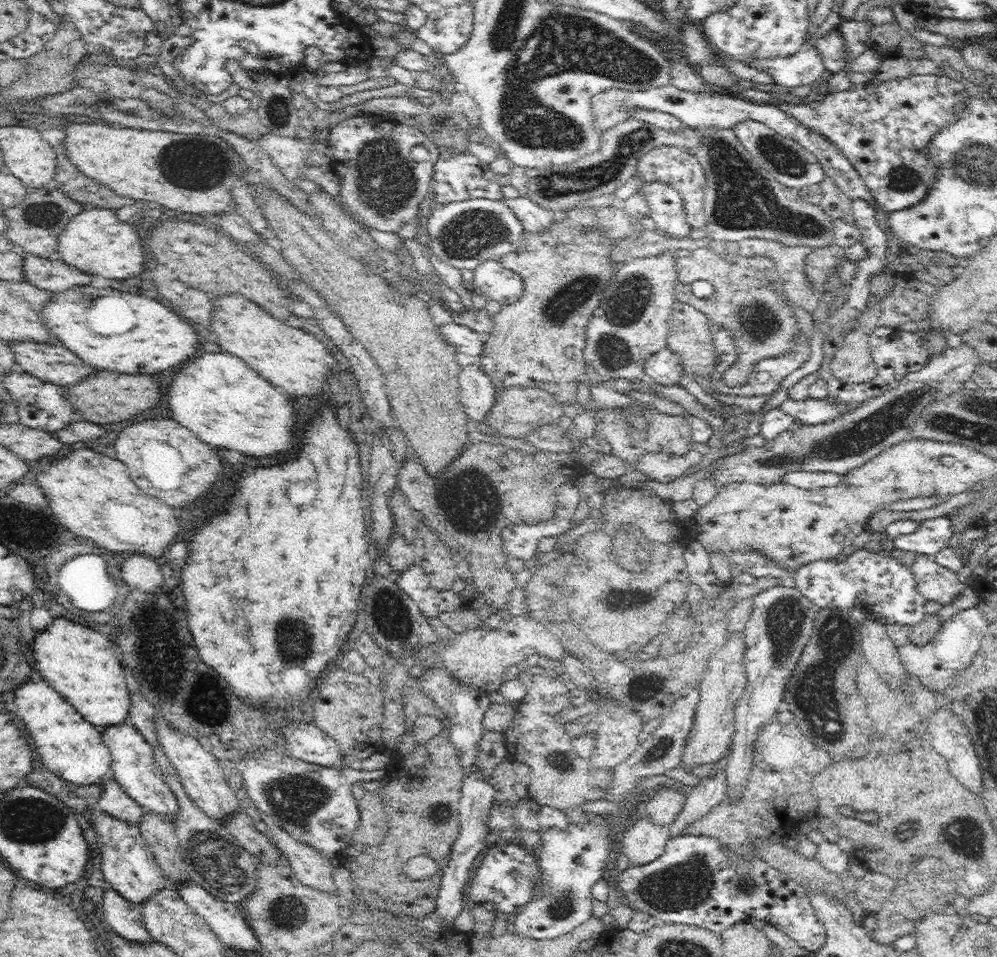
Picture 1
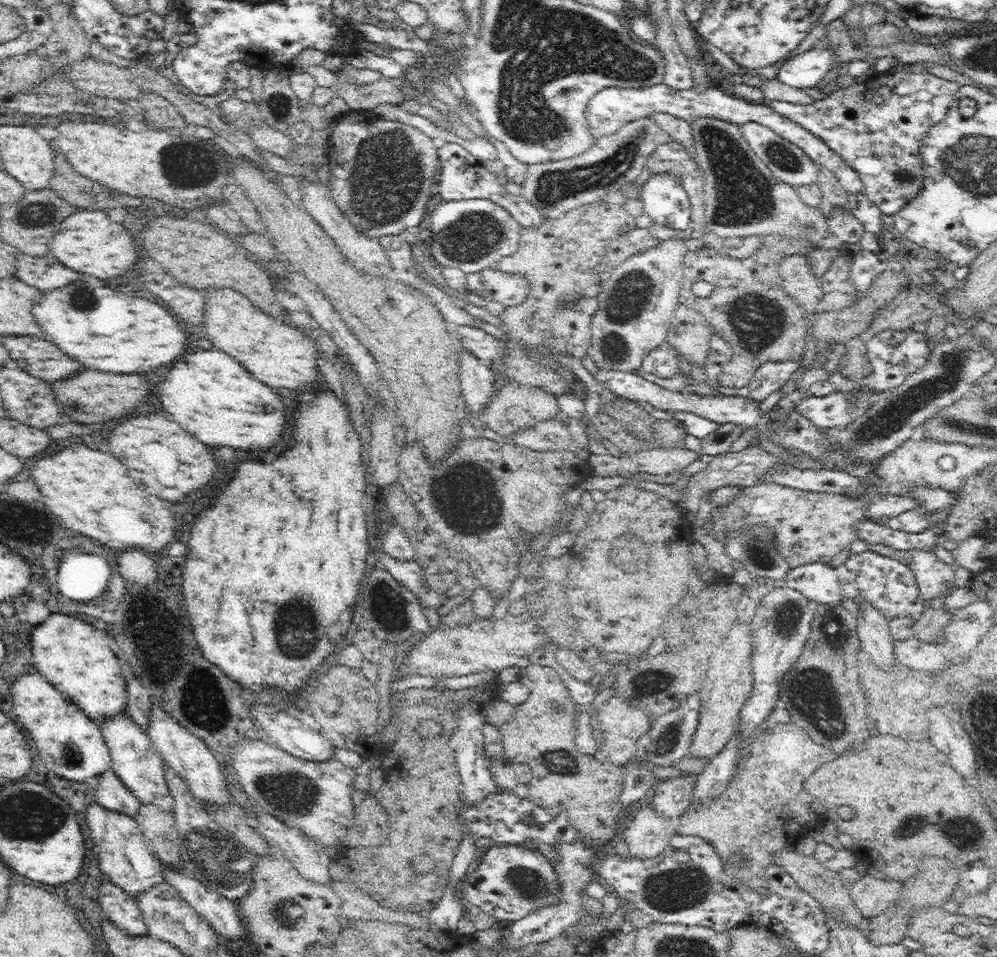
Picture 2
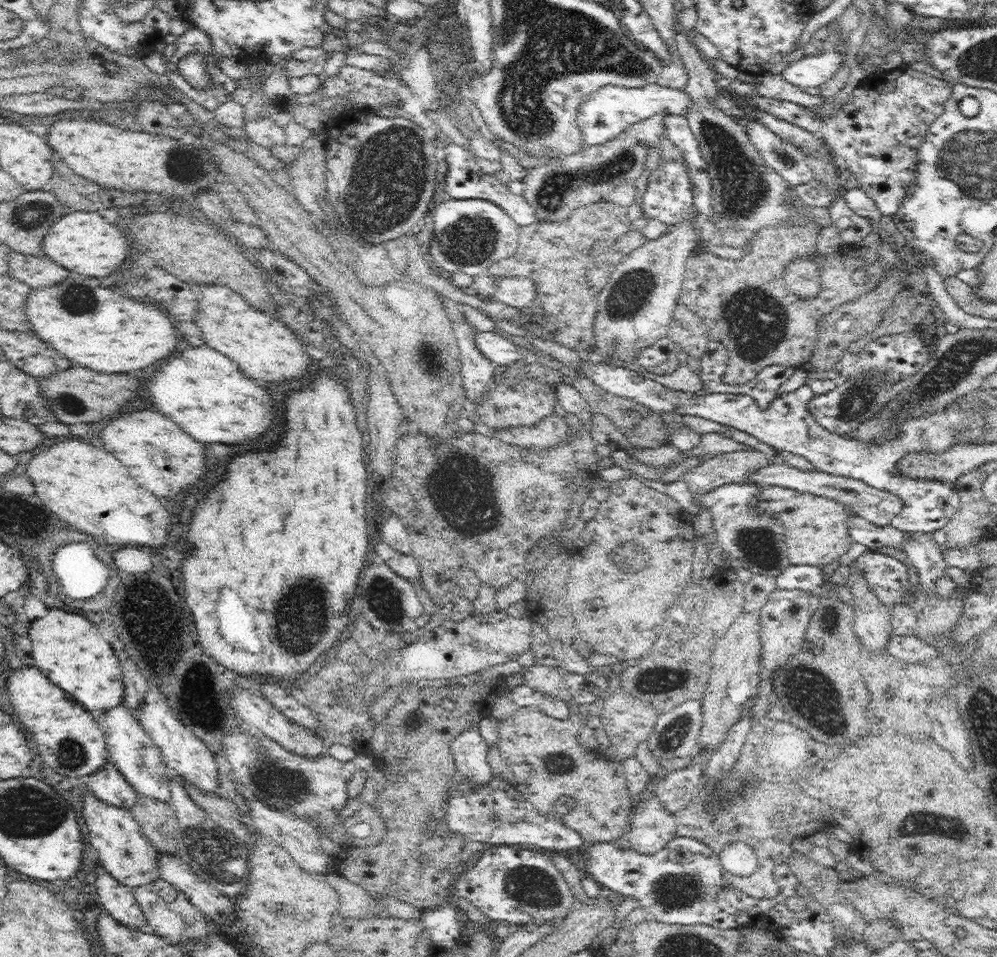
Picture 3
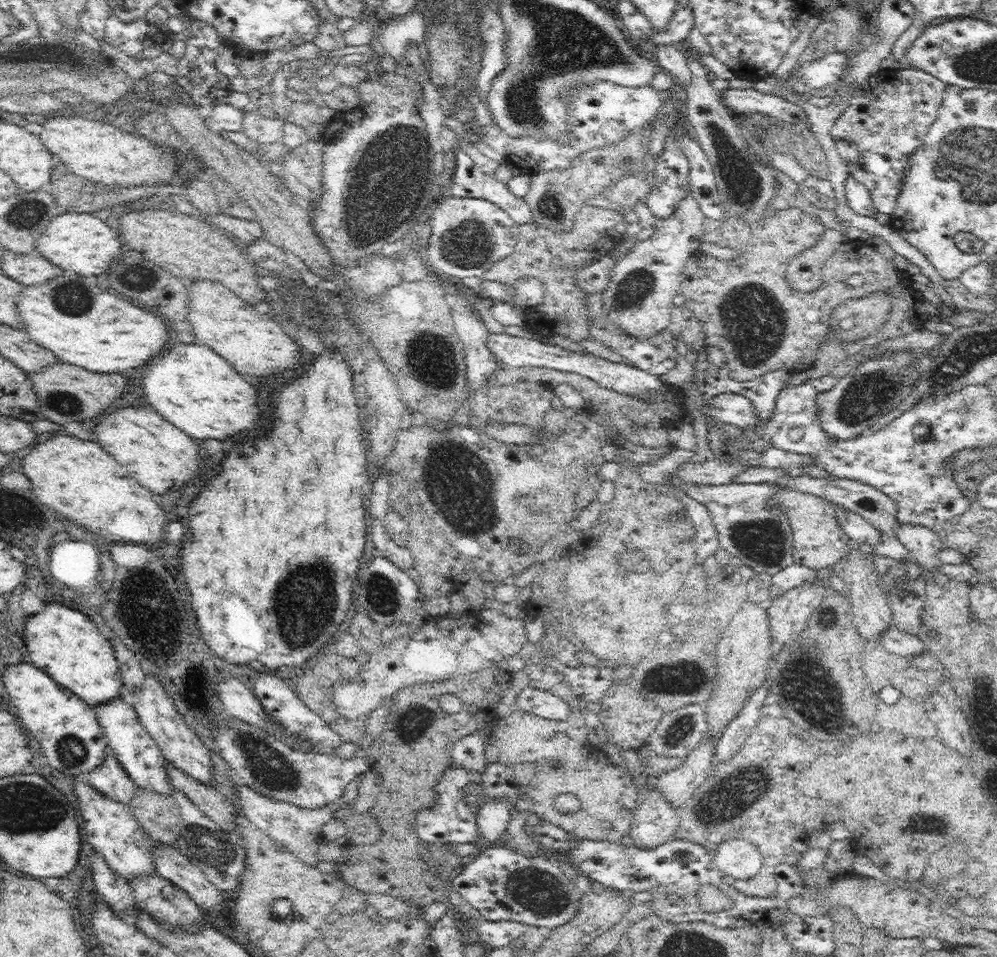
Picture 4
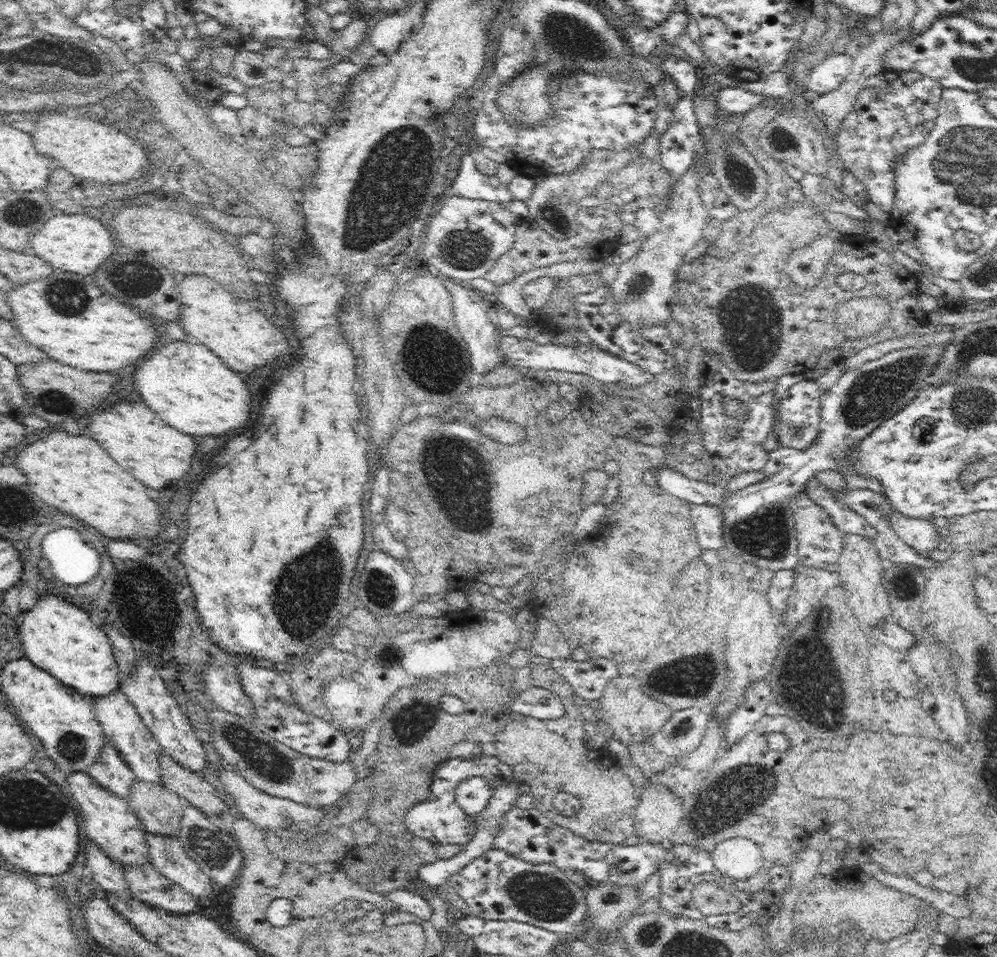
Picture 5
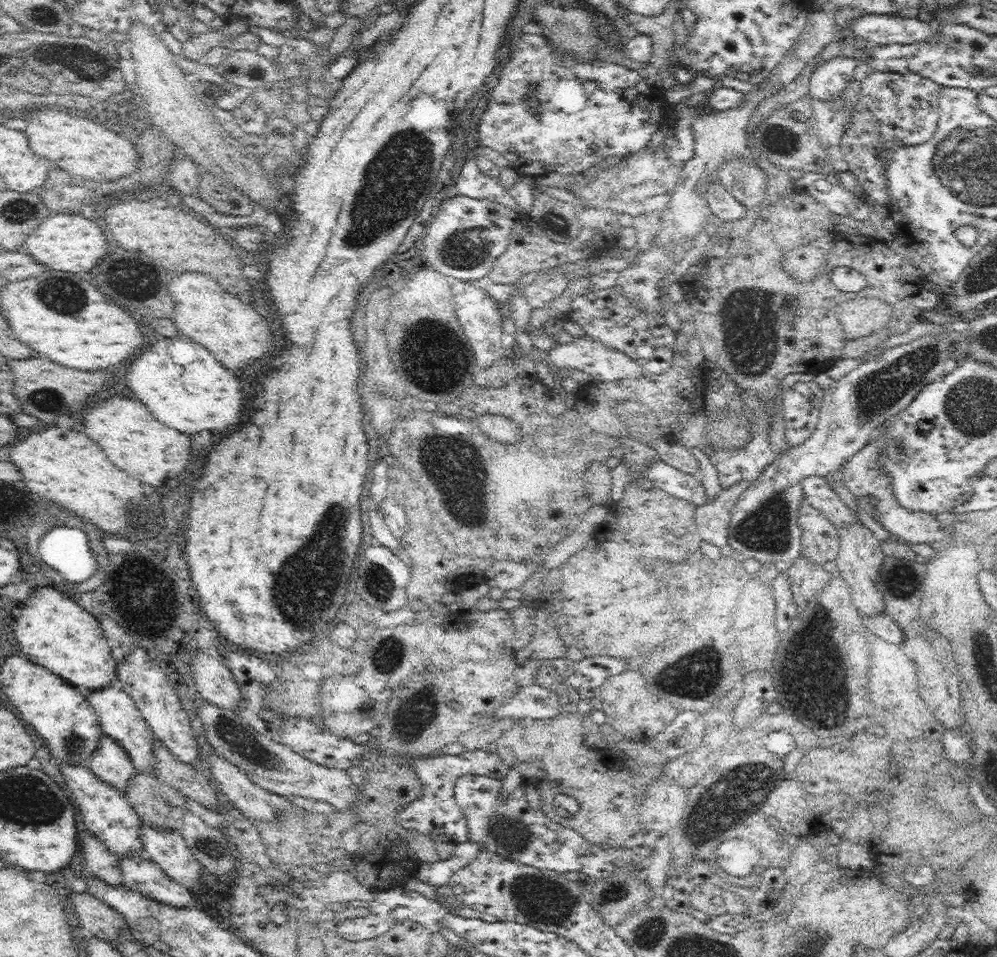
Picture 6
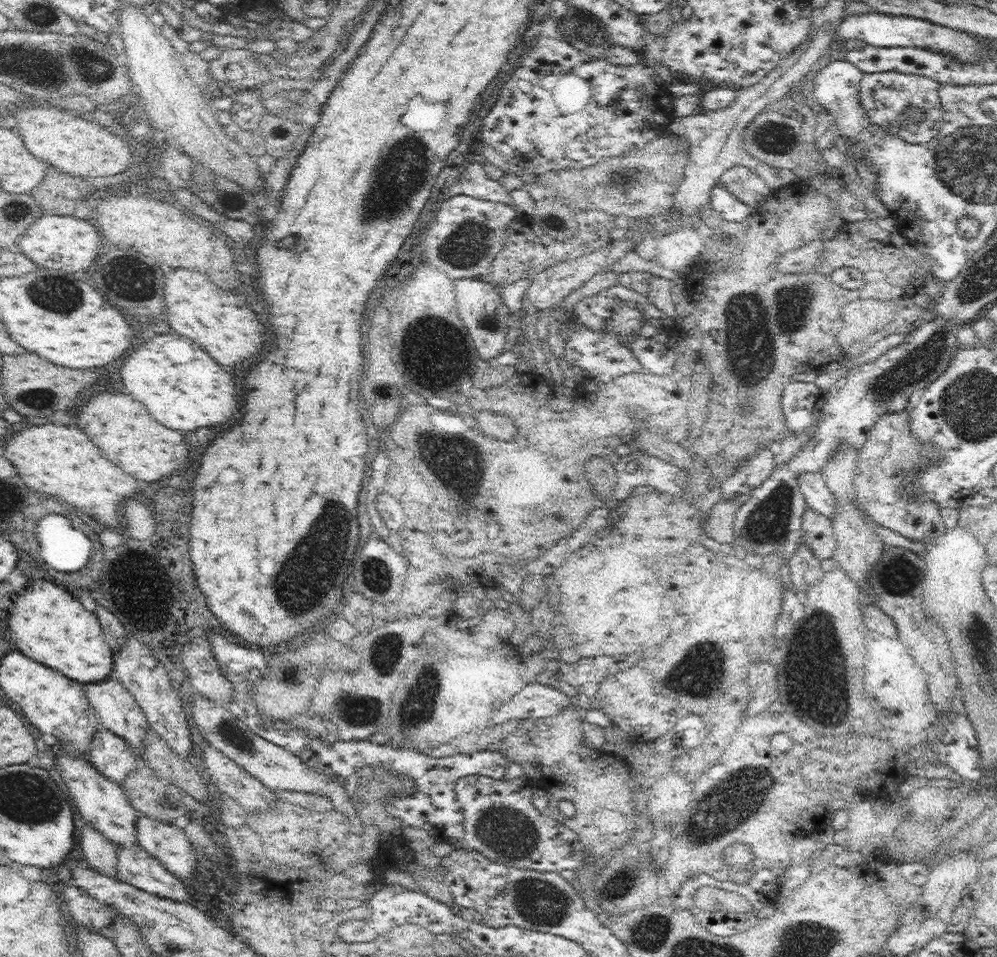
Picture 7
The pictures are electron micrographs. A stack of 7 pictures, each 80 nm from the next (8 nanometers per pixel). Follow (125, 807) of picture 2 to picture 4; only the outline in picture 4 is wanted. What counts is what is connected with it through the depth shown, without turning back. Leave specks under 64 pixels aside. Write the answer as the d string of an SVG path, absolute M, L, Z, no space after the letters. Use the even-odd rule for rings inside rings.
M108 750L102 764L89 772L89 783L106 797L112 797L122 804L132 802L137 787L111 750Z

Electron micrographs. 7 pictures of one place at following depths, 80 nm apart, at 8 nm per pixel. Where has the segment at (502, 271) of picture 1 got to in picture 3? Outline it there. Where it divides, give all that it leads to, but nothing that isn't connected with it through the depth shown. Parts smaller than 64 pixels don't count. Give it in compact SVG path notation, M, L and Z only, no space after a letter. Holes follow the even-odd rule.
M494 277L493 299L504 304L522 308L536 298L536 284L528 277Z

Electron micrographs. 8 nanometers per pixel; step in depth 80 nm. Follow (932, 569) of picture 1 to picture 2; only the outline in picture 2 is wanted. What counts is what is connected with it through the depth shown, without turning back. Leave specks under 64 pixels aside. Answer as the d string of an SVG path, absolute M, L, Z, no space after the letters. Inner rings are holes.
M910 549L909 553L909 567L915 574L915 581L925 600L945 598L957 588L954 584L954 566L938 559L932 550Z

